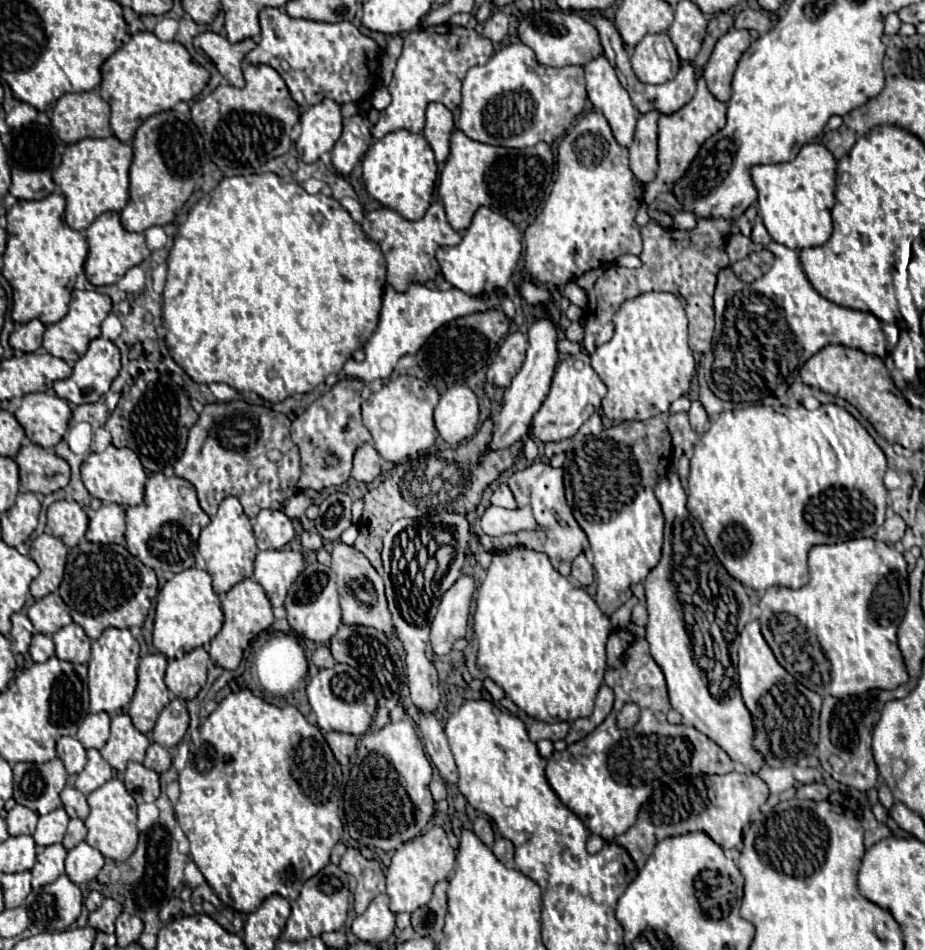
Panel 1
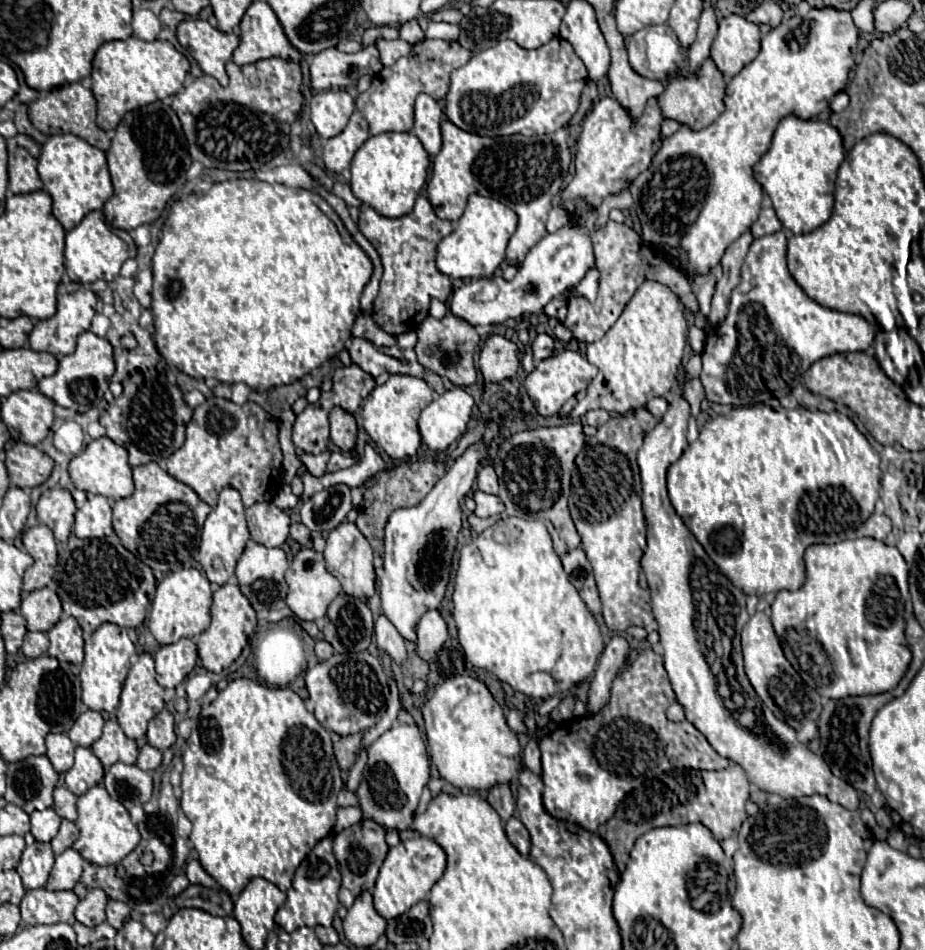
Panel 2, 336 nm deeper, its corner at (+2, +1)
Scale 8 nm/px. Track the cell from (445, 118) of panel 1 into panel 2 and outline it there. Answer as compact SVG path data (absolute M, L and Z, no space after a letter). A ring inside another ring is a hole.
M419 93L415 99L415 125L411 129L413 135L419 137L419 141L423 143L425 151L429 155L437 155L437 151L441 149L441 107L439 103L429 97L427 93Z

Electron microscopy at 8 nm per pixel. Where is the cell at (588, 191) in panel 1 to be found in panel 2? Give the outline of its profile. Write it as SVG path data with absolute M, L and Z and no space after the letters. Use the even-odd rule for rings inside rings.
M615 97L599 99L591 113L583 119L577 155L575 155L575 177L563 191L563 207L573 209L577 197L587 199L597 207L607 195L623 191L641 171L645 171L653 155L661 147L661 121L663 113L657 105L657 99L649 99L639 121L635 121L627 109Z

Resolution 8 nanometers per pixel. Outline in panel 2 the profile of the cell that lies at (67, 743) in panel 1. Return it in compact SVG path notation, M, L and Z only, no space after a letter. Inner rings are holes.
M49 733L45 741L47 741L47 757L53 769L57 773L69 771L69 767L73 767L73 753L77 745L63 733L57 733L57 735Z

